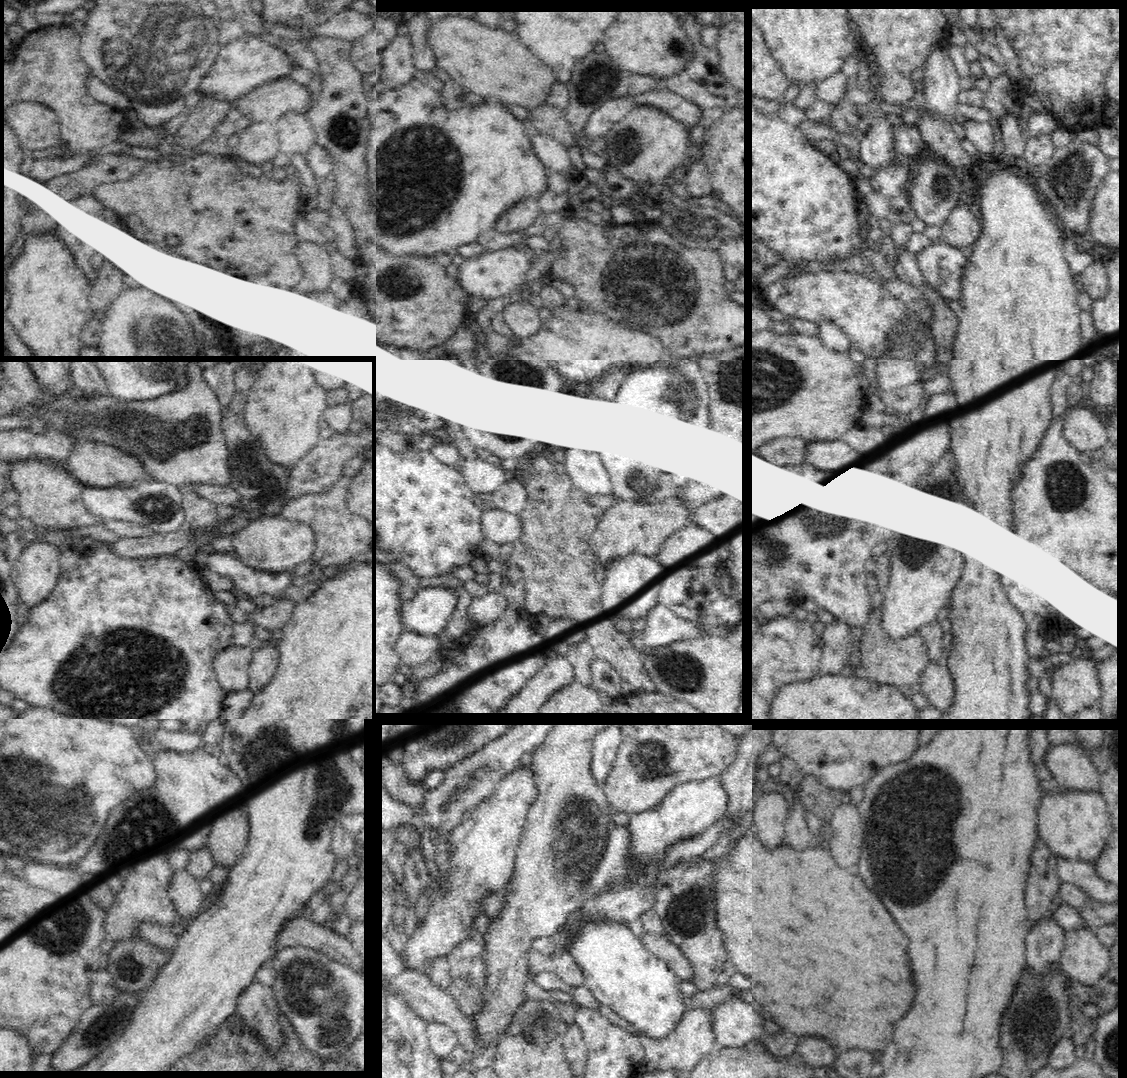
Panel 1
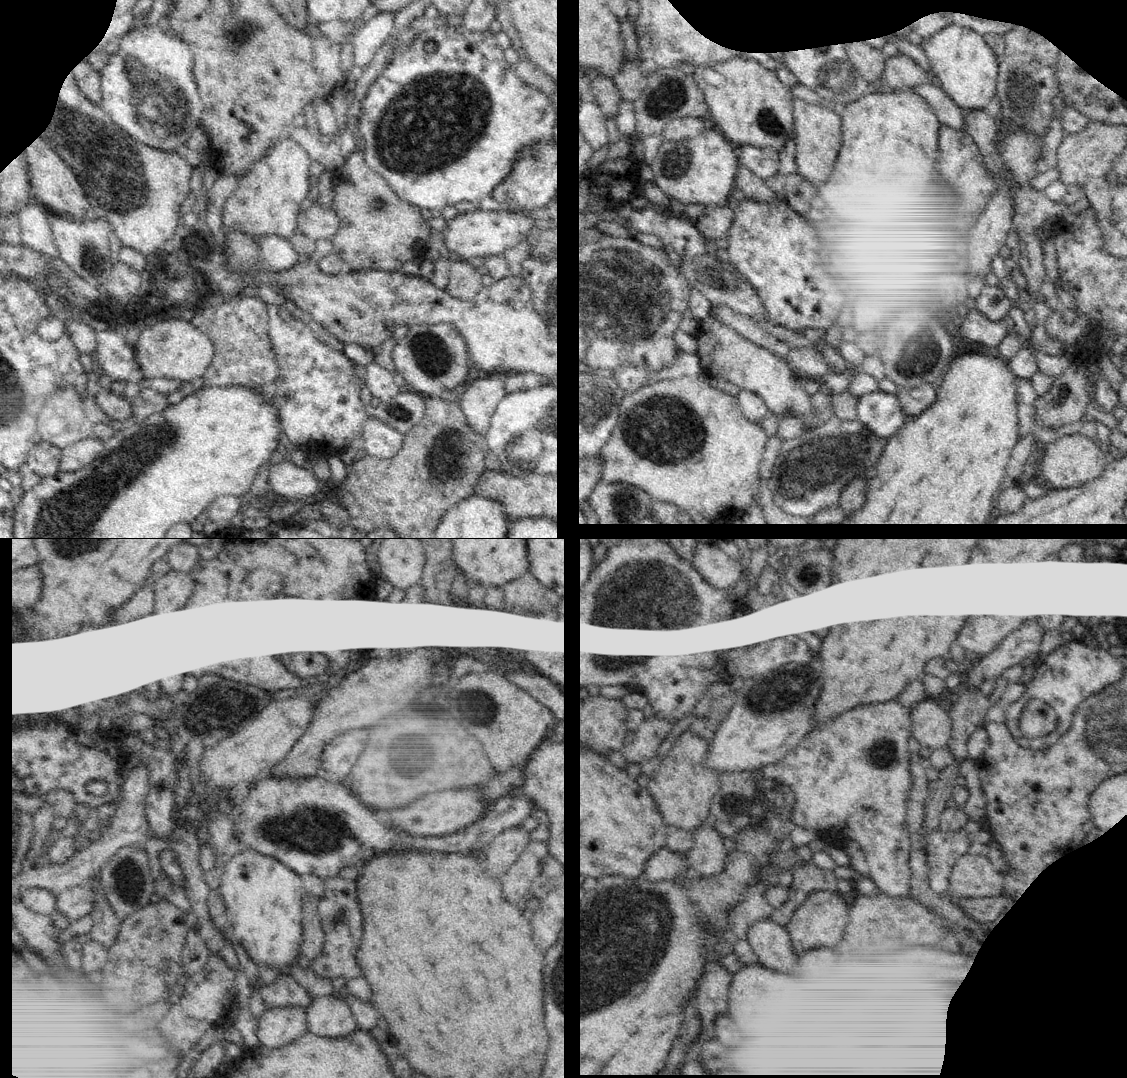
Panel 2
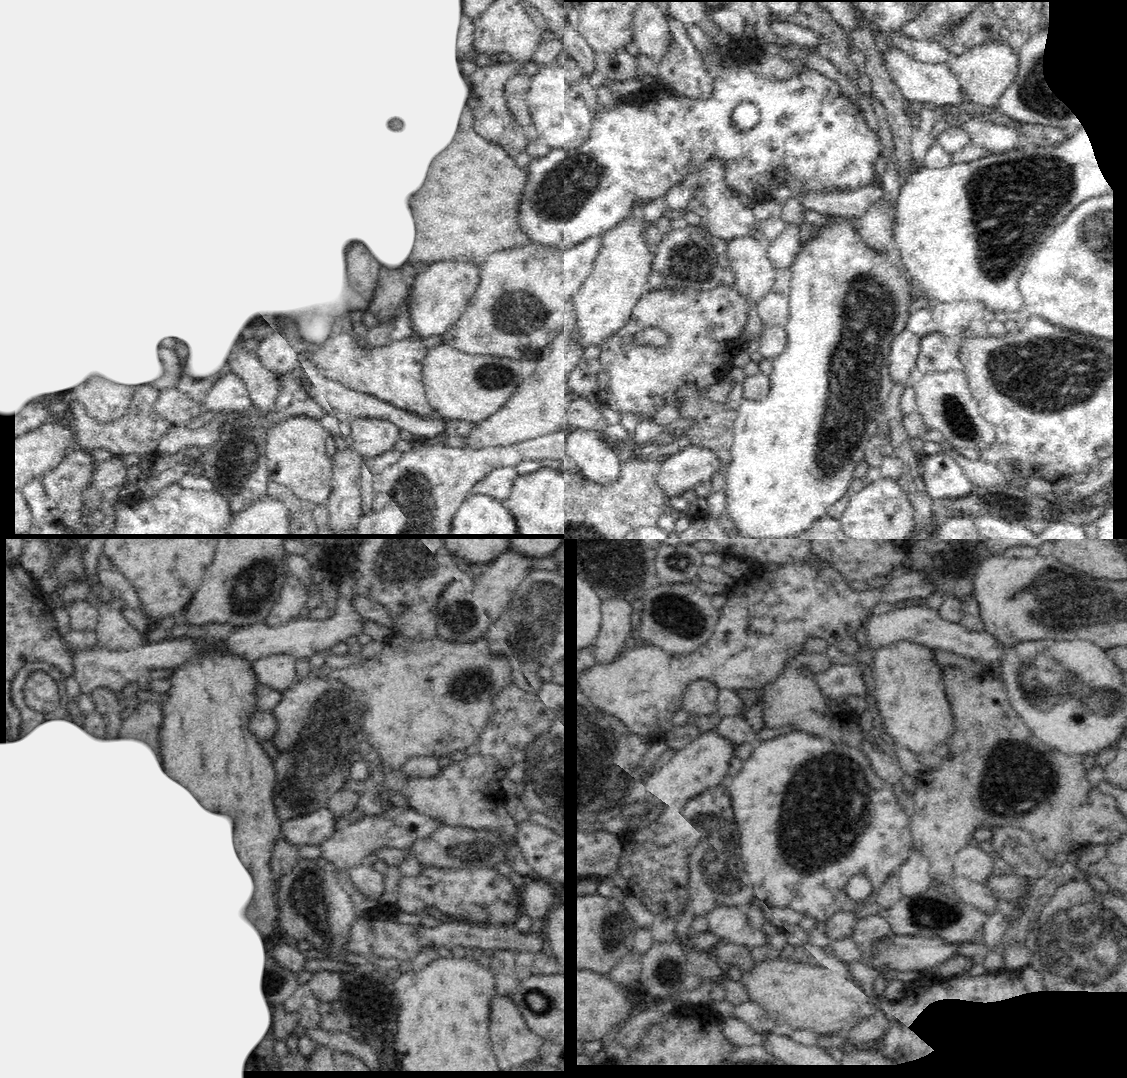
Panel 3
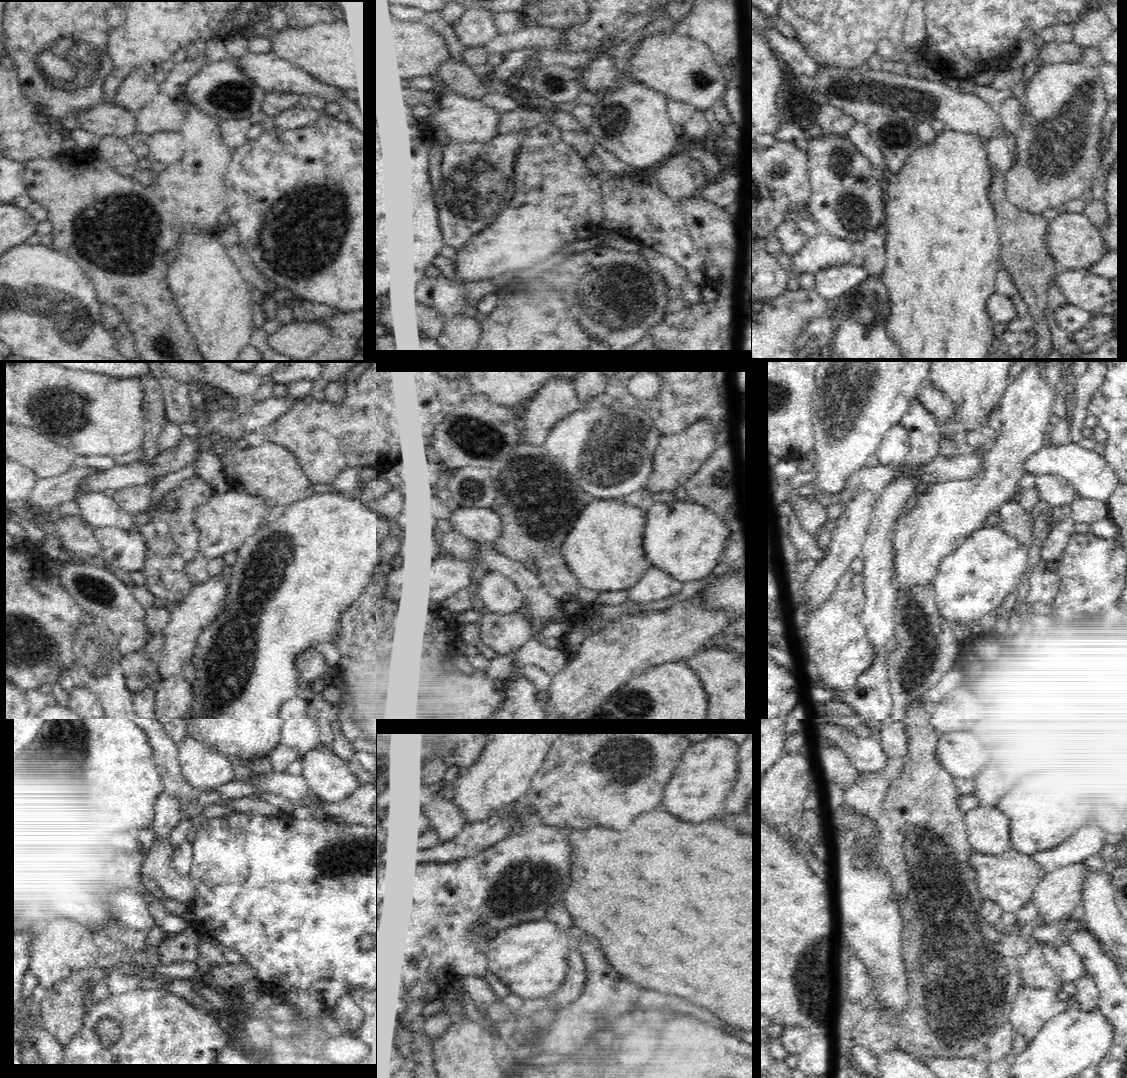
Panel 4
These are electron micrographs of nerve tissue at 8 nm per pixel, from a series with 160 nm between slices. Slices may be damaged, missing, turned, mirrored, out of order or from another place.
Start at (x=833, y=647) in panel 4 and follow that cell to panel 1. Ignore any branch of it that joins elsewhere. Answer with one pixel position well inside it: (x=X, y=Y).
(x=899, y=663)

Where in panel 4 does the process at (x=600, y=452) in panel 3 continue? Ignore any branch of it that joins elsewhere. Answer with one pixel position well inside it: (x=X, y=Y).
(x=501, y=597)

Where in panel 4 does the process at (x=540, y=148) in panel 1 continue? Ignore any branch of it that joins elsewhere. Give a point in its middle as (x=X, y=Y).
(x=467, y=122)

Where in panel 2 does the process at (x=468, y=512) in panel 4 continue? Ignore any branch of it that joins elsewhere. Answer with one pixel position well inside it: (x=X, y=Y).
(x=381, y=441)

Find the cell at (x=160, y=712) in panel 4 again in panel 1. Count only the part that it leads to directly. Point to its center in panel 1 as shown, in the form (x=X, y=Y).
(x=266, y=660)

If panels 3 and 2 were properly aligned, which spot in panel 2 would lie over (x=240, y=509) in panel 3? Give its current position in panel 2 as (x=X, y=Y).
(x=763, y=758)

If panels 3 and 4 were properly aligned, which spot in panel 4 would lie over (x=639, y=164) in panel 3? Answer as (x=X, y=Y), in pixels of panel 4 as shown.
(x=446, y=906)

